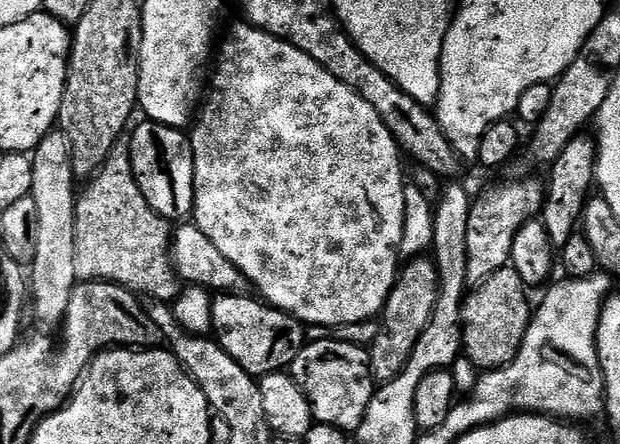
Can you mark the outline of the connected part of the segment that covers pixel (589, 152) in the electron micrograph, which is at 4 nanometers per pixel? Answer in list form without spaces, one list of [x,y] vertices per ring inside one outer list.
[[[586,135],[574,136],[572,142],[568,142],[568,146],[560,150],[560,154],[548,168],[550,180],[545,181],[546,200],[542,204],[540,219],[544,230],[548,232],[550,245],[555,250],[560,250],[564,242],[568,242],[568,238],[572,238],[579,231],[582,211],[596,184],[594,161],[598,155],[598,145],[593,135]]]

